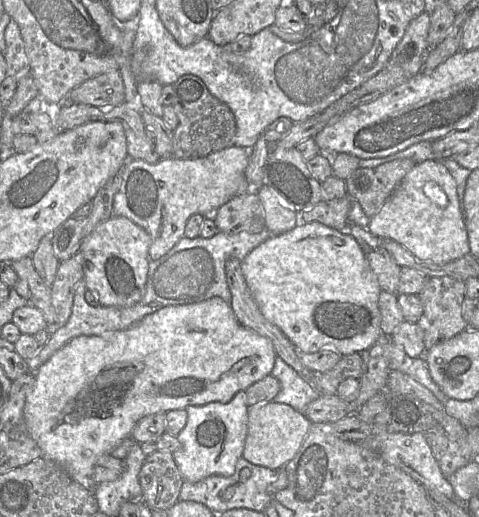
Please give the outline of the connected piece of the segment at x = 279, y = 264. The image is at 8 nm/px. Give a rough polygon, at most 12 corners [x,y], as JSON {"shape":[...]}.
{"shape":[[319,222],[240,261],[263,316],[303,353],[361,353],[381,287]]}

